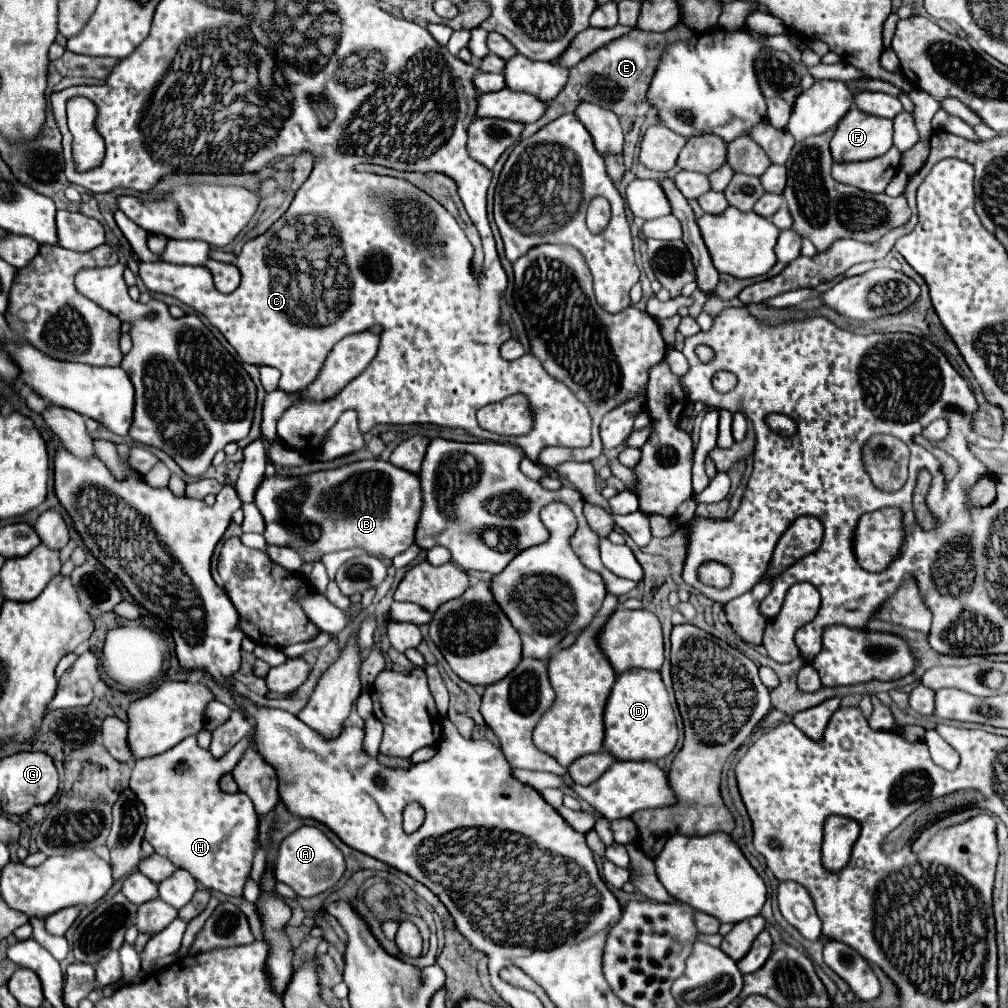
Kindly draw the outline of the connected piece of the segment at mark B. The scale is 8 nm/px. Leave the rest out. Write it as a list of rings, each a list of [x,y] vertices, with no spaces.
[[[370,459],[304,477],[266,477],[258,487],[254,503],[266,523],[266,543],[296,549],[304,563],[318,563],[326,553],[352,547],[360,547],[372,557],[394,559],[414,543],[414,529],[418,523],[418,511],[422,507],[422,491],[419,475],[402,471],[389,461]]]

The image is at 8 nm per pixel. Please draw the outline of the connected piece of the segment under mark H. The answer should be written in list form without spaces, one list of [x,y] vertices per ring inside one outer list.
[[[250,731],[244,739],[240,739],[228,751],[228,755],[224,755],[222,759],[214,759],[206,749],[198,747],[196,737],[186,737],[166,753],[148,759],[138,759],[134,763],[132,779],[130,779],[130,789],[134,789],[136,797],[146,807],[148,819],[146,819],[144,839],[156,849],[158,855],[164,855],[180,869],[190,871],[190,875],[196,881],[200,881],[206,889],[220,891],[228,897],[242,897],[246,877],[250,875],[250,861],[254,855],[254,837],[256,837],[258,819],[250,797],[246,797],[244,793],[228,795],[218,787],[218,781],[224,773],[234,769],[236,761],[252,745],[254,745],[254,731]]]

